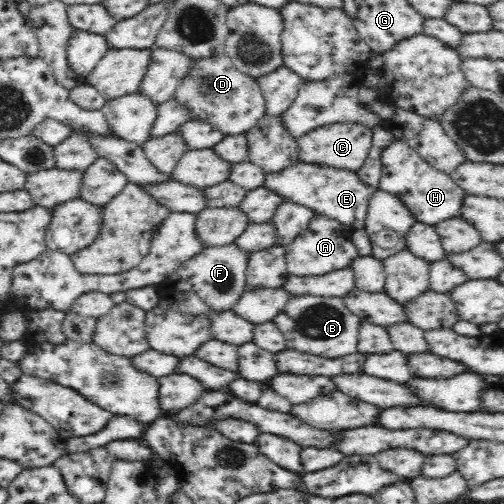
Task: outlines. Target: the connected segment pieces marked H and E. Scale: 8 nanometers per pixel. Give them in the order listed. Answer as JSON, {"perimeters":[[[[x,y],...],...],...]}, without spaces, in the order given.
{"perimeters":[[[[394,138],[380,156],[383,170],[378,189],[396,196],[416,218],[416,222],[436,226],[450,218],[460,217],[465,191],[450,175],[435,170],[411,146],[398,138]]],[[[298,162],[276,173],[266,173],[264,188],[278,194],[286,202],[312,209],[315,213],[349,225],[353,230],[363,229],[367,208],[375,188],[365,186],[356,171],[338,170],[328,166],[316,166]]]]}

